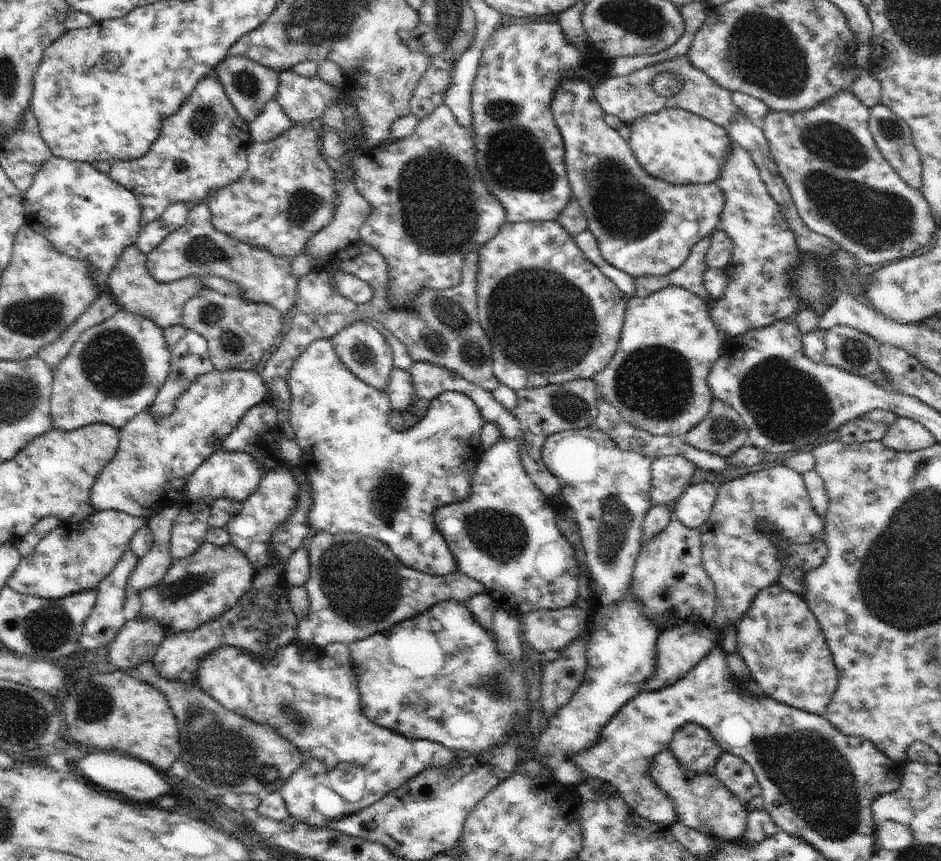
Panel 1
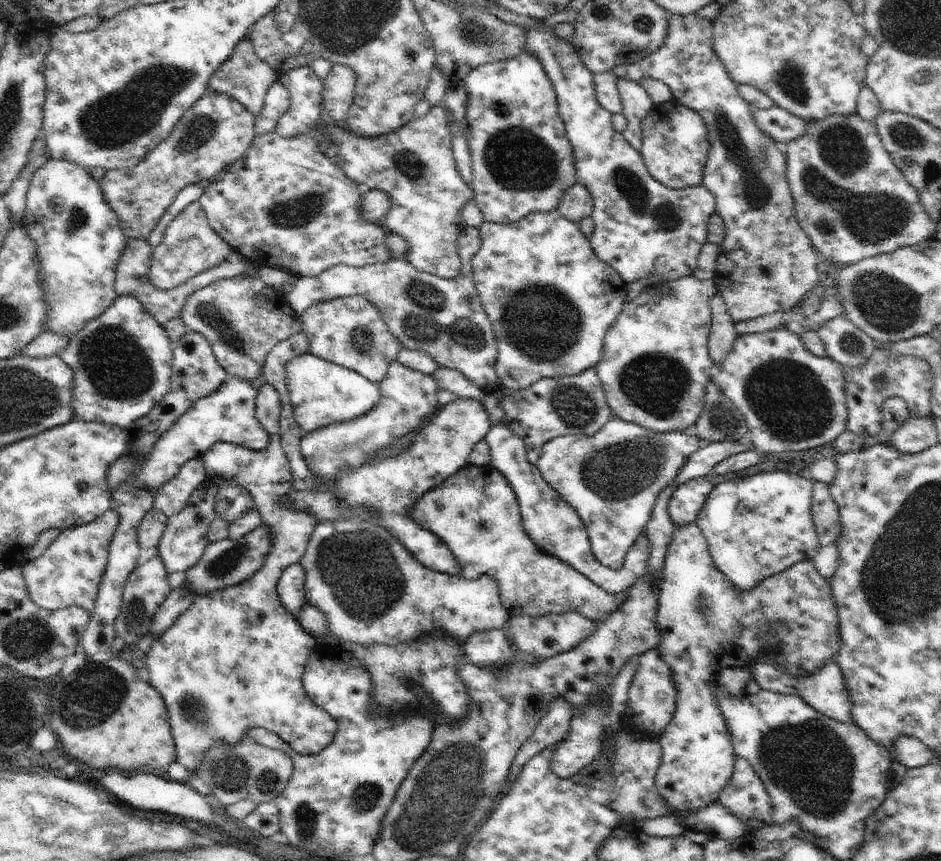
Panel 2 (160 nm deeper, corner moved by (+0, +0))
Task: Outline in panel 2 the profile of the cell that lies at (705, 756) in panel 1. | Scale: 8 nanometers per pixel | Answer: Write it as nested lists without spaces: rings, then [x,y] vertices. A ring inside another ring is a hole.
[[[696,520],[691,523],[677,526],[673,530],[672,542],[666,551],[662,577],[659,582],[659,597],[657,613],[655,618],[655,625],[659,629],[660,640],[656,643],[655,648],[661,659],[668,665],[671,670],[671,678],[673,679],[674,686],[677,690],[677,703],[676,710],[672,720],[668,726],[661,732],[661,735],[656,739],[662,747],[662,756],[660,758],[659,767],[654,778],[660,796],[666,801],[667,807],[673,813],[668,813],[664,816],[659,816],[655,819],[646,819],[637,823],[638,830],[642,830],[644,835],[651,837],[679,837],[684,834],[685,824],[682,820],[685,815],[695,815],[701,808],[718,802],[721,792],[724,787],[730,782],[731,774],[733,773],[733,764],[737,759],[733,749],[733,742],[730,731],[728,730],[726,719],[721,713],[719,702],[715,697],[715,683],[720,678],[720,672],[726,667],[740,667],[741,669],[750,667],[756,661],[765,659],[767,662],[776,662],[781,671],[788,673],[795,679],[805,679],[807,676],[816,674],[823,666],[826,666],[830,661],[834,660],[837,652],[840,650],[841,645],[841,632],[839,629],[839,612],[838,607],[830,586],[830,581],[824,578],[814,565],[813,559],[804,559],[802,562],[797,562],[783,573],[772,575],[765,578],[759,585],[753,586],[750,590],[740,590],[735,587],[733,582],[730,582],[725,577],[721,570],[716,568],[713,558],[709,551],[709,544]]]

